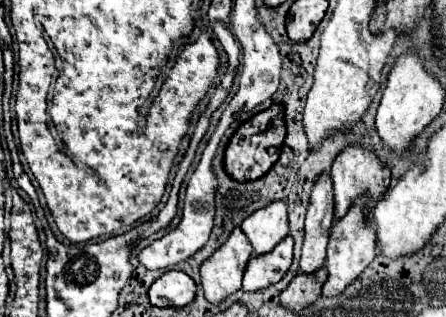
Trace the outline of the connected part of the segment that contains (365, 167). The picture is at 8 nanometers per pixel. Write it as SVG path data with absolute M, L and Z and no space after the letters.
M348 146L332 164L332 184L336 218L346 216L346 210L350 210L350 206L354 204L354 198L358 198L358 194L362 192L366 192L368 196L366 210L370 212L374 208L374 202L378 202L378 198L382 198L382 194L386 192L386 186L390 186L390 170L376 158L372 150L364 146Z

